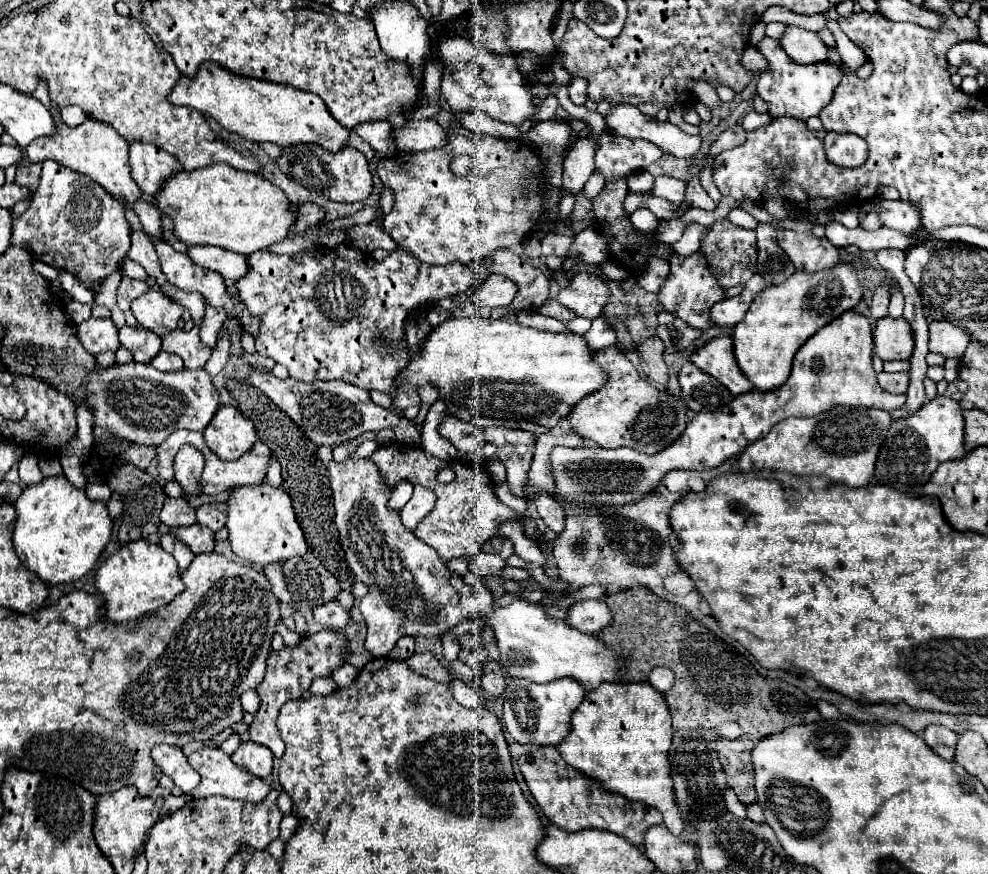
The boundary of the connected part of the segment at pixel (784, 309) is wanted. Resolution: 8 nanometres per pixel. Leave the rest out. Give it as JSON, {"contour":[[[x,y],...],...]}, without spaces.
{"contour":[[[836,264],[814,274],[794,272],[784,284],[768,286],[750,304],[746,316],[734,328],[734,354],[746,378],[758,390],[774,390],[782,386],[792,370],[798,348],[814,336],[822,326],[852,310],[862,300],[862,282],[852,264]]]}

